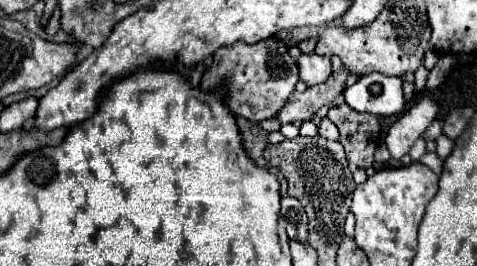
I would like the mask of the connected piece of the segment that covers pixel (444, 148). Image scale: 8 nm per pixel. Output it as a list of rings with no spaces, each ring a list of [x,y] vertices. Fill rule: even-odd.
[[[446,135],[438,137],[438,139],[436,139],[436,145],[438,145],[436,153],[438,153],[440,159],[446,159],[446,157],[452,153],[452,149],[454,149],[454,141],[452,141],[450,137],[446,137]]]

